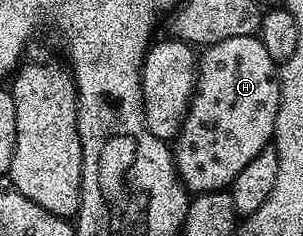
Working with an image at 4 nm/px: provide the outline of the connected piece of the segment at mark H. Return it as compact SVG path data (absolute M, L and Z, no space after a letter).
M259 35L223 38L223 42L208 45L200 53L193 81L193 96L189 99L185 120L171 144L177 177L190 193L228 189L235 174L239 174L239 170L243 170L243 166L247 166L247 162L251 162L255 154L270 147L275 118L279 114L280 97L279 65L271 60Z

